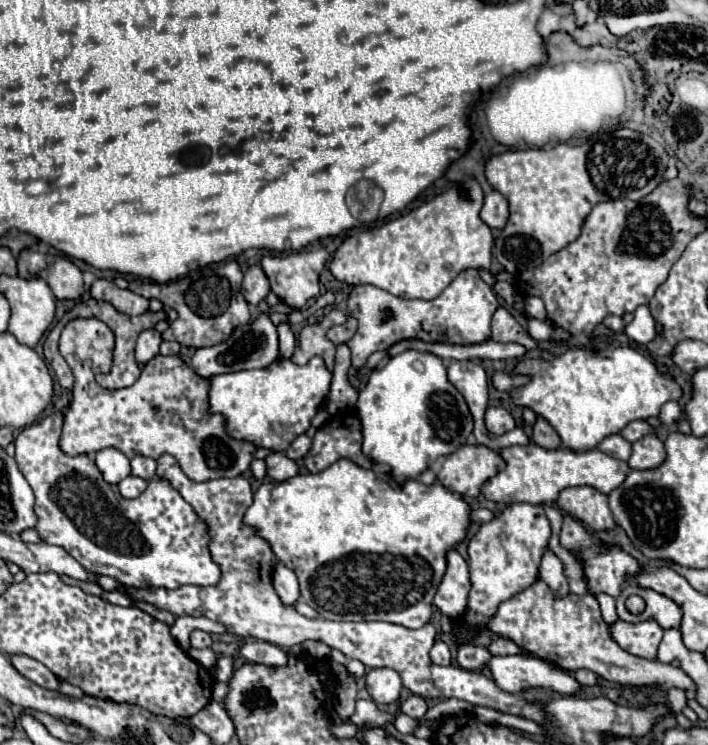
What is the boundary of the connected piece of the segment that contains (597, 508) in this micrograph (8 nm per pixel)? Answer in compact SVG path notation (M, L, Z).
M569 487L561 491L557 507L593 531L609 531L615 527L613 513L607 505L607 495L593 487Z

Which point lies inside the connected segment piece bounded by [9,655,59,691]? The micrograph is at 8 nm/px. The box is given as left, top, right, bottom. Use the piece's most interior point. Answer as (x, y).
(34, 671)

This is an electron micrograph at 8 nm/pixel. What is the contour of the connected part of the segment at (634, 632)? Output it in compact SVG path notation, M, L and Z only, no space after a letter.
M617 619L609 625L609 633L623 651L643 659L653 659L663 637L663 627L655 619L641 623L627 623Z

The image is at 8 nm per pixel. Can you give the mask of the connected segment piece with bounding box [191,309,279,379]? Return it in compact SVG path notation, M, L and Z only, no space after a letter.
M273 309L267 313L261 313L257 319L251 323L245 323L235 329L235 335L229 335L225 341L211 345L211 347L201 347L193 353L191 357L191 367L197 375L209 379L215 375L223 373L235 373L235 371L245 371L245 369L261 369L273 363L279 357L279 345L277 345L277 329L271 321Z

